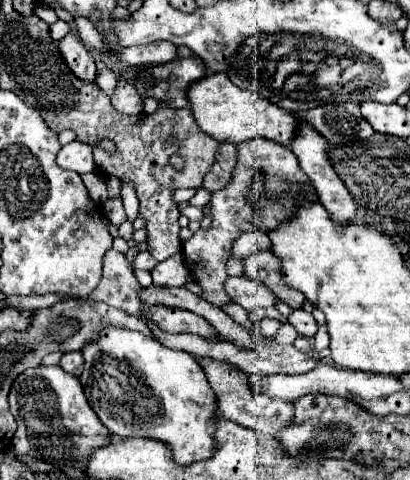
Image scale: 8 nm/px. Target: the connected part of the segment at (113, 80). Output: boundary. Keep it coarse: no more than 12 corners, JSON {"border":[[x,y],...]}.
{"border":[[103,68],[97,76],[97,86],[113,96],[117,76]]}

